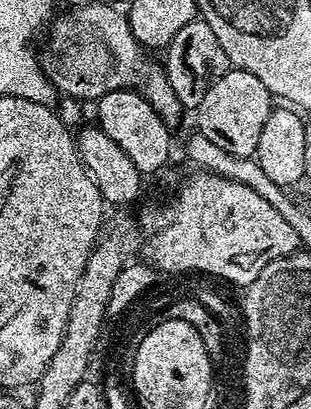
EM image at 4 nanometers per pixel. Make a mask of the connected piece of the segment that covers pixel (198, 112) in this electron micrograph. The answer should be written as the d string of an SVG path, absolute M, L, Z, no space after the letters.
M229 67L227 72L223 72L219 78L212 81L210 90L206 90L206 98L202 98L200 105L194 109L195 127L227 155L255 157L258 137L262 135L262 126L266 126L266 118L270 118L273 107L273 94L270 90L266 90L266 86L262 86L259 78L254 78L254 74L241 68Z

